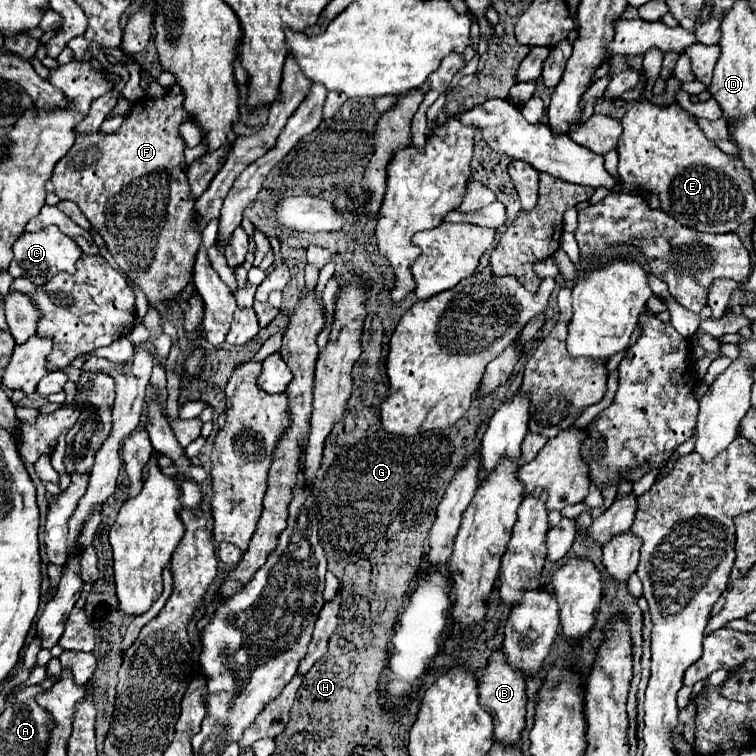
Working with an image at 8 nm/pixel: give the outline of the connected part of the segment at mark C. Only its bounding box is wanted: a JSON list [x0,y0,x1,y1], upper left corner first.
[9,224,83,286]

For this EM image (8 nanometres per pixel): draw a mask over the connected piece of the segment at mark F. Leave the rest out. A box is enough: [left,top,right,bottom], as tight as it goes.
[51,92,201,310]

